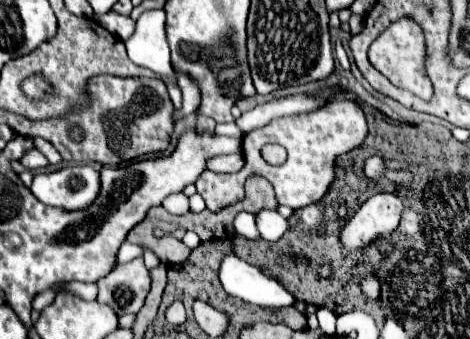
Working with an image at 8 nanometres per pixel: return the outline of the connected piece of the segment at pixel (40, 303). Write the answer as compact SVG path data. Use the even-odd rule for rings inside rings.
M48 289L48 291L40 293L40 295L36 295L36 299L34 299L32 307L34 307L36 311L42 311L44 307L48 307L48 305L52 305L52 303L54 303L54 297L56 297L56 291L54 291L54 289Z

